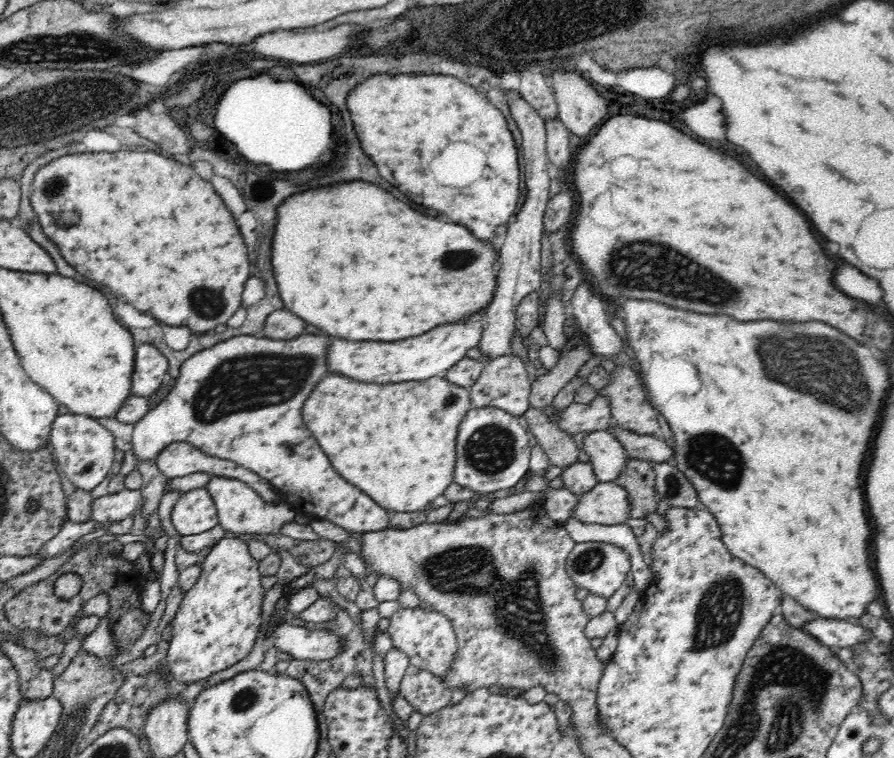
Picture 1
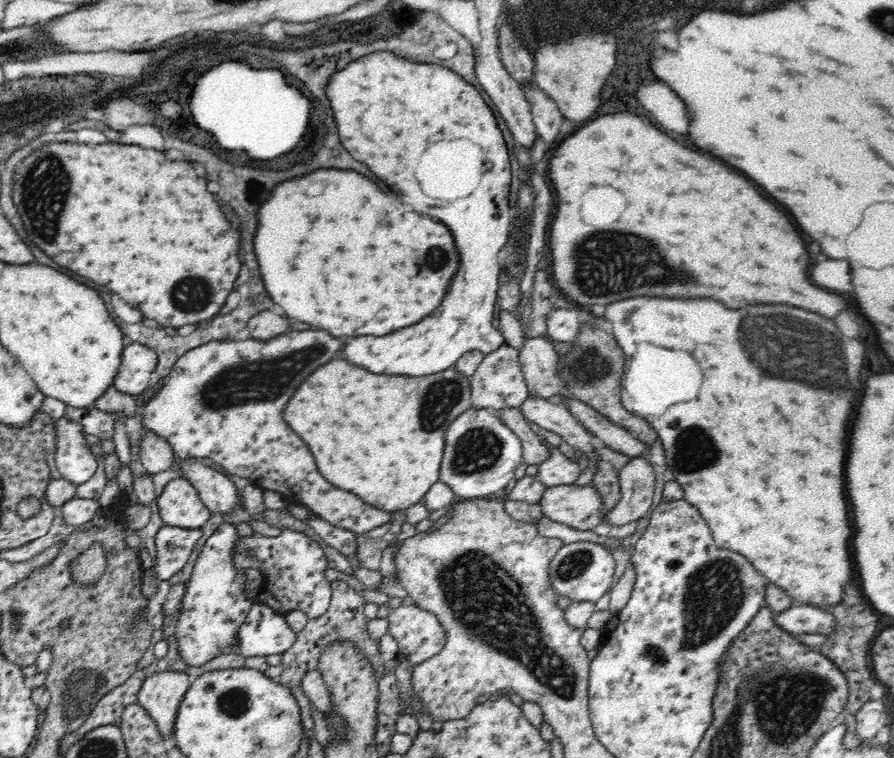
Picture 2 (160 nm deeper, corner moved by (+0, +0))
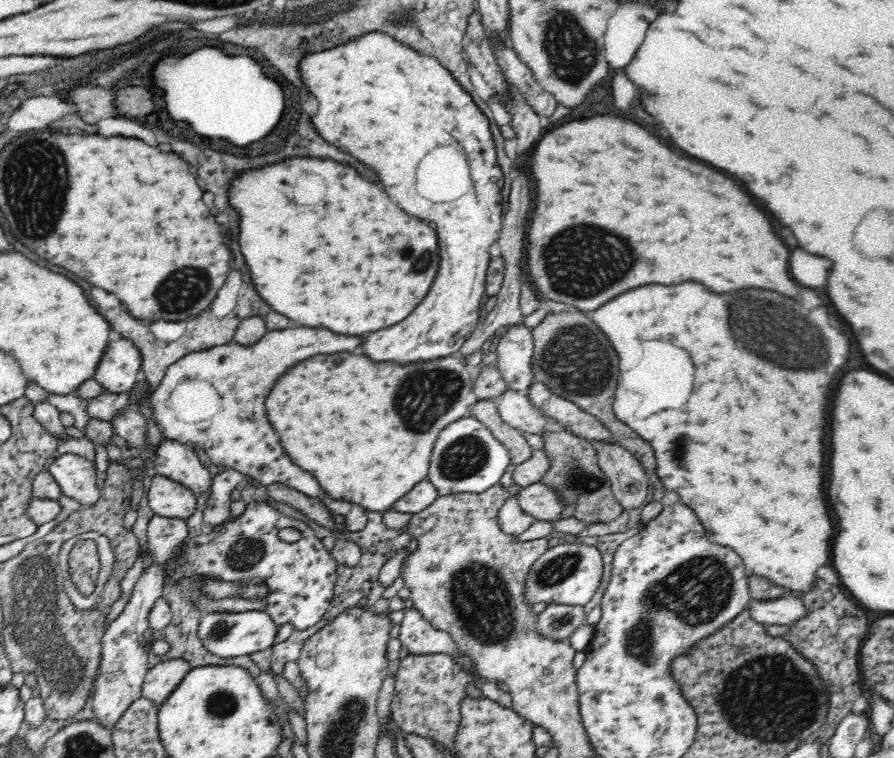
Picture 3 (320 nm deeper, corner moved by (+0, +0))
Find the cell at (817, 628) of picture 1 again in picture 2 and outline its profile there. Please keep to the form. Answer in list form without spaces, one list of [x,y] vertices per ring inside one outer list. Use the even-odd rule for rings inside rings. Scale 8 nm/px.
[[[792,604],[790,609],[772,614],[778,627],[789,634],[828,634],[836,628],[834,615],[814,605]]]

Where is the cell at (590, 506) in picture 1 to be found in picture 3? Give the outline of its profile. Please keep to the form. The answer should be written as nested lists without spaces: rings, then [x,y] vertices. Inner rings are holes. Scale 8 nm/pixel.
[[[535,483],[522,487],[514,496],[520,509],[541,521],[555,521],[564,510],[555,491],[544,484]]]

